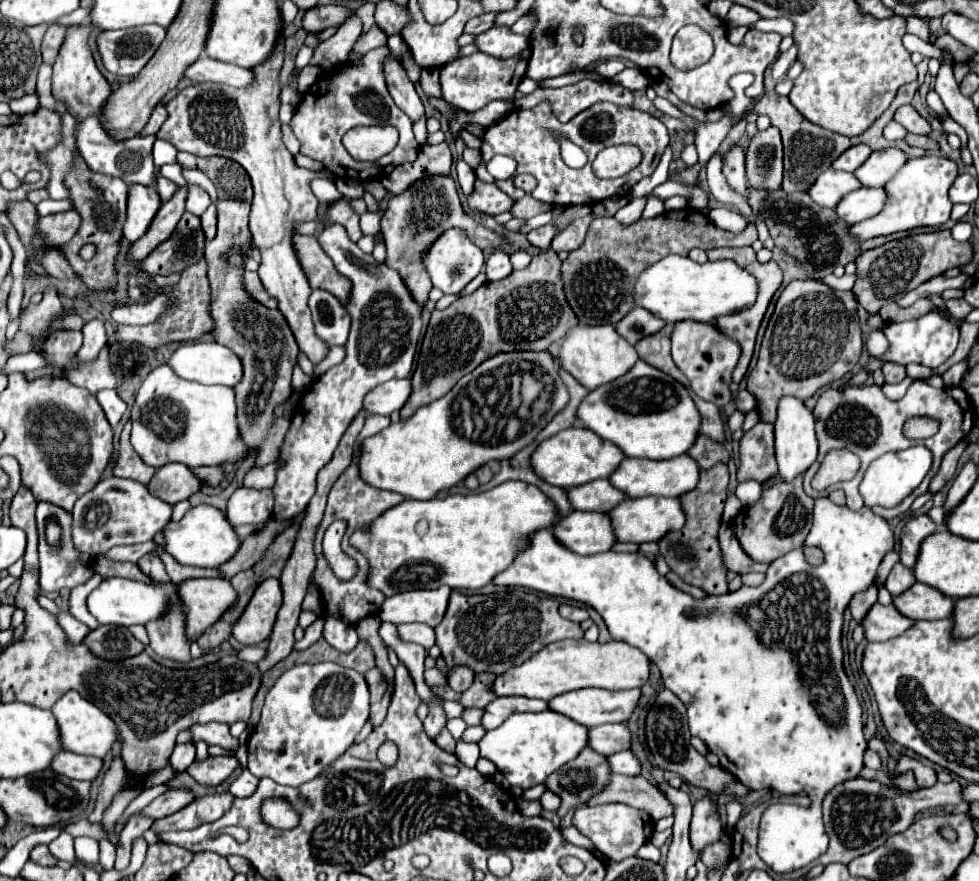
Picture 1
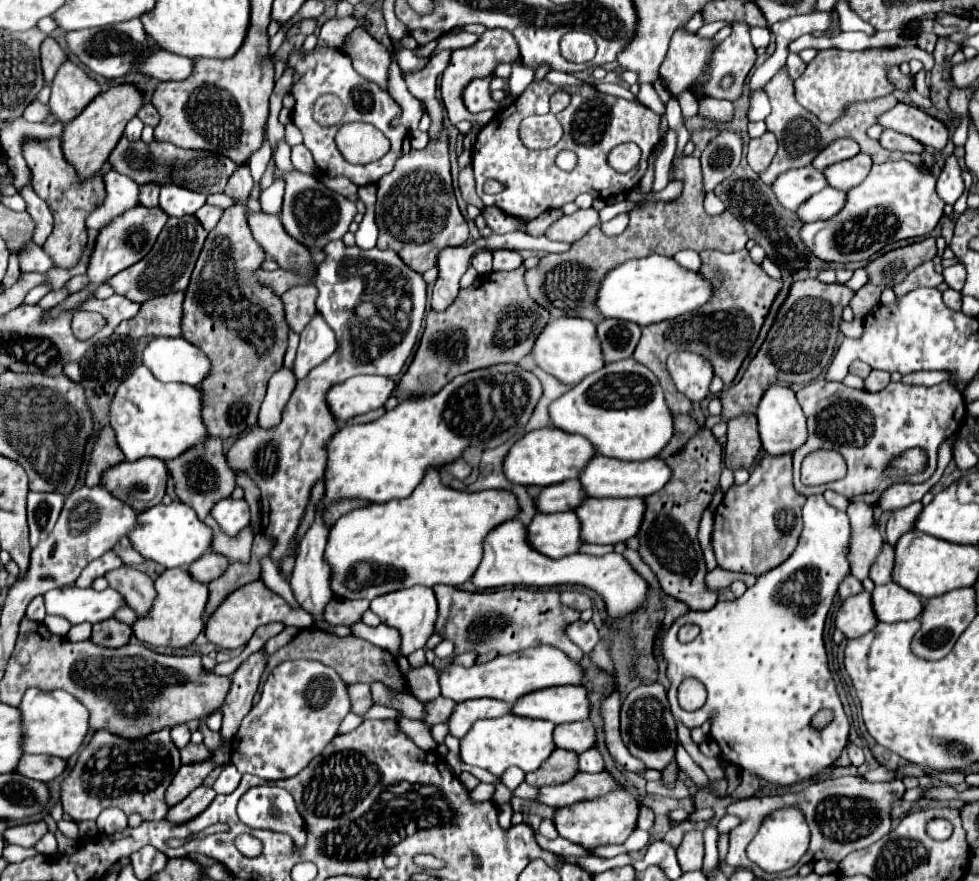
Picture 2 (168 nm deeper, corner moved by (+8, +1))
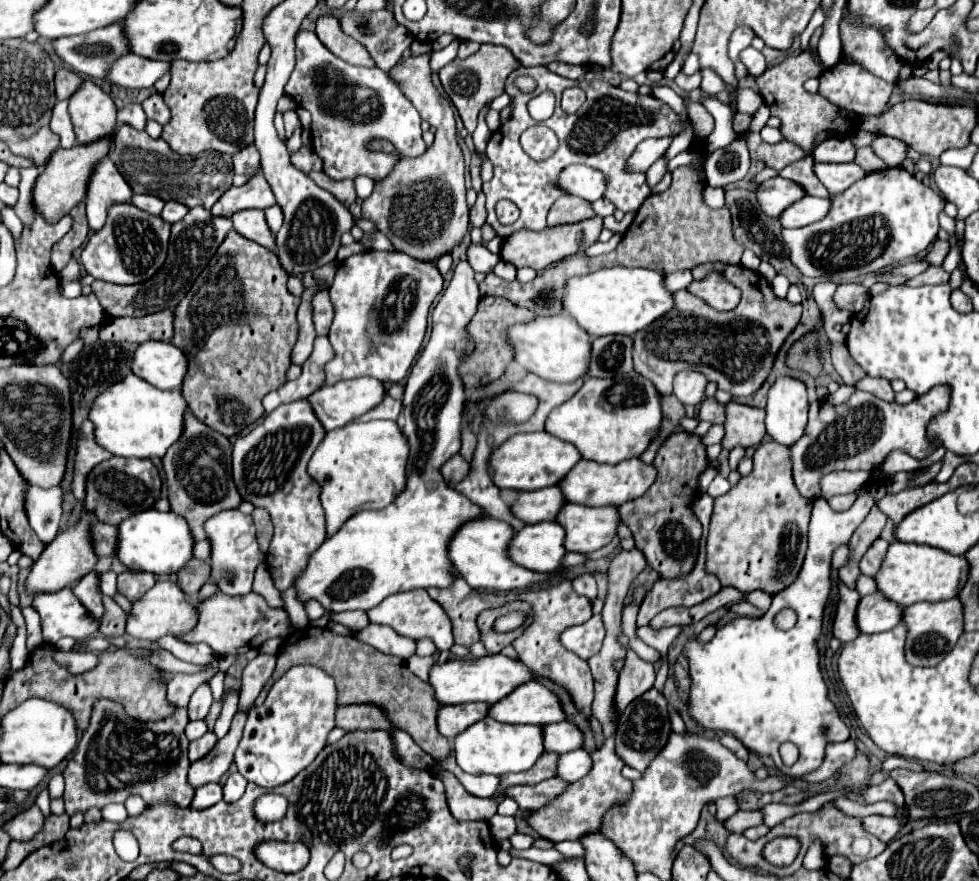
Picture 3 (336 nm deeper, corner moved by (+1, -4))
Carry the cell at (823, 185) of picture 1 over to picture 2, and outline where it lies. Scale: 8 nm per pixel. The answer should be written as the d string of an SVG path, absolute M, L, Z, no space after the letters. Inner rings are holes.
M807 165L801 169L789 169L781 173L773 185L771 191L775 193L781 207L795 211L803 199L809 199L815 191L821 191L827 187L827 181L823 179L821 171L815 171L815 167Z

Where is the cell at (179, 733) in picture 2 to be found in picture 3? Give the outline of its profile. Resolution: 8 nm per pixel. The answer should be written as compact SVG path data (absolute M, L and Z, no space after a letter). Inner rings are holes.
M194 720L194 722L188 722L186 726L186 738L188 740L198 740L200 736L206 734L206 722L204 720Z

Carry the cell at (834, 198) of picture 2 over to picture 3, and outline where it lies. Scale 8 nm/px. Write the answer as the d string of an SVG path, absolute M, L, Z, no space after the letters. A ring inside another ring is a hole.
M806 196L794 202L790 208L786 208L780 216L780 222L784 228L802 228L806 224L814 224L826 218L826 212L830 212L830 204L832 198Z

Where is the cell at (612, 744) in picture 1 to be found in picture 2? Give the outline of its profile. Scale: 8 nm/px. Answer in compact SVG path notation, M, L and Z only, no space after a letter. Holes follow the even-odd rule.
M589 719L575 721L575 723L563 723L555 727L553 743L559 749L583 753L595 745L595 729Z

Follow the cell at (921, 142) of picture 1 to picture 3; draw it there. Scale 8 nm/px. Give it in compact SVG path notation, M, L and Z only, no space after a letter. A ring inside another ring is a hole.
M878 136L872 142L872 148L888 166L898 166L906 158L906 150L908 150L908 146L902 140L888 136Z

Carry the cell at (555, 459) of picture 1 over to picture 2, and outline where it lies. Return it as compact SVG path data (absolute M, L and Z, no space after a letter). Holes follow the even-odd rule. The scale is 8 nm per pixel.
M551 425L551 427L529 431L521 439L517 439L503 459L503 473L511 483L547 487L567 479L577 479L579 471L589 463L593 455L595 451L587 443L587 439L559 431L557 427Z

